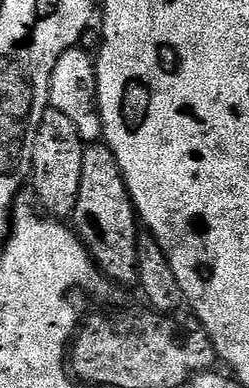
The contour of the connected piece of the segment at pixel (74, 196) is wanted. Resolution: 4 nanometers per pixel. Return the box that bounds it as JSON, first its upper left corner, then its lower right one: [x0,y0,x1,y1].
[31,107,87,219]

